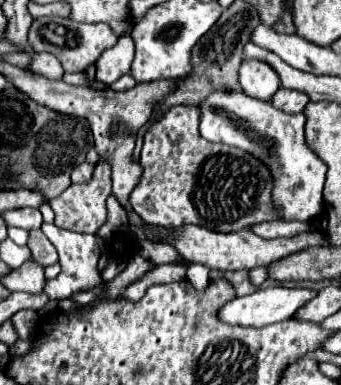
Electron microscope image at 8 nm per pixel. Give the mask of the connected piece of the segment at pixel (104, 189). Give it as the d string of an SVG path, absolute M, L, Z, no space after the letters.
M99 156L99 162L95 164L93 178L85 184L71 184L63 194L51 200L51 208L55 212L55 226L83 232L83 234L95 234L105 222L107 222L107 198L111 196L111 164L105 156Z

